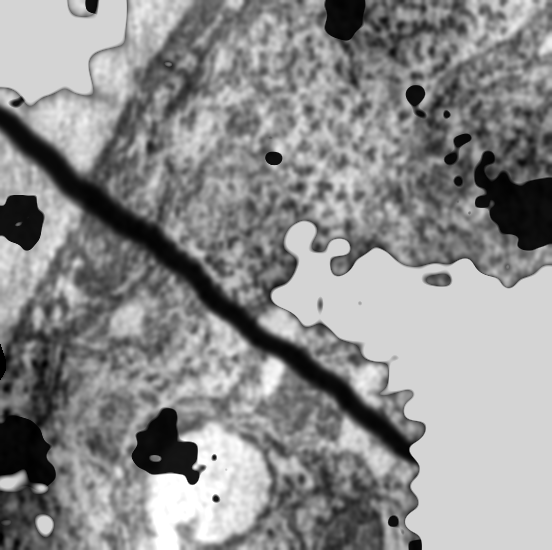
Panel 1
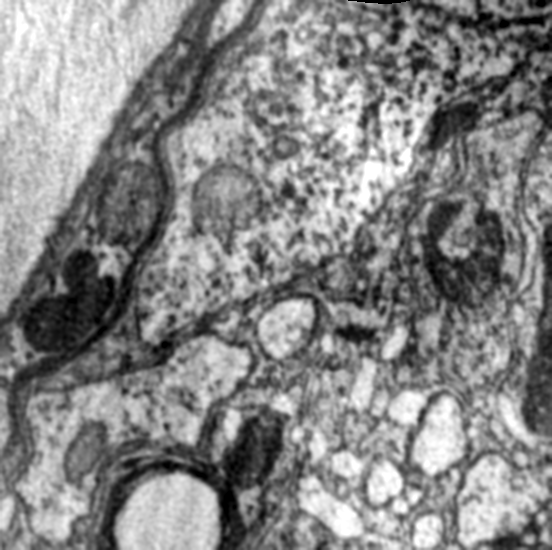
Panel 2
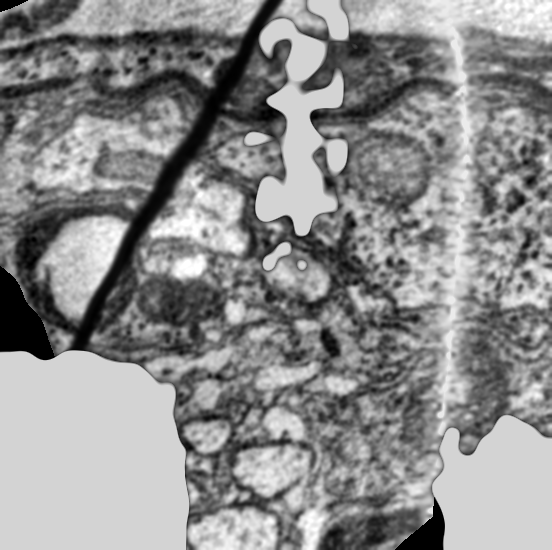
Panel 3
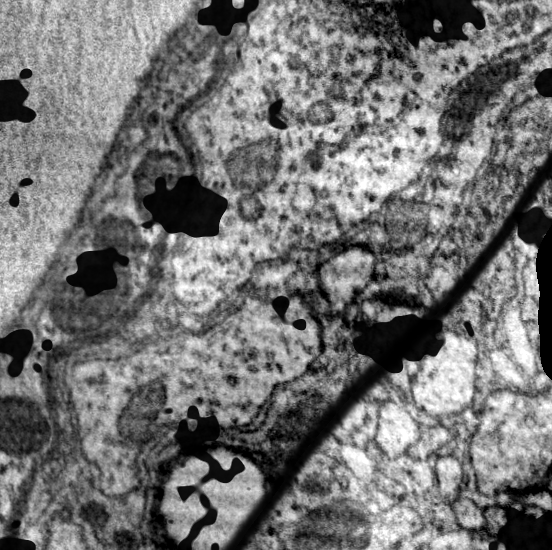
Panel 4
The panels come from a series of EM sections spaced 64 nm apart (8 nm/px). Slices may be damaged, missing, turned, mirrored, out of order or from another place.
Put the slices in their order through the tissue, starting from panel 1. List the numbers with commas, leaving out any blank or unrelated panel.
1, 3, 2, 4

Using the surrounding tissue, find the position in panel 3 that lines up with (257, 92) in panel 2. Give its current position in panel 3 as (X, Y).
(505, 137)

